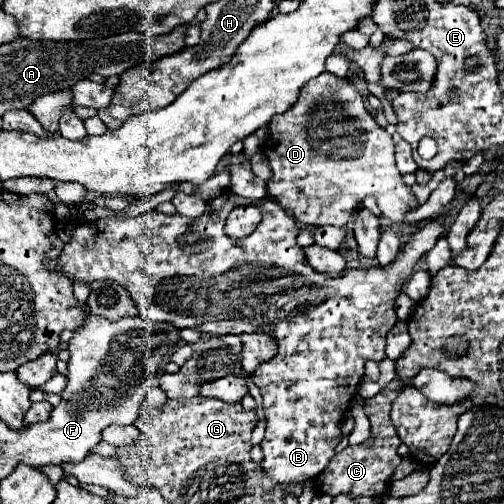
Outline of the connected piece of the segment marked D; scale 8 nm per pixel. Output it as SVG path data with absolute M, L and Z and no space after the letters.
M329 72L309 80L299 94L299 100L281 116L275 116L269 124L269 138L263 146L263 152L269 158L273 168L273 180L267 184L273 200L279 202L297 222L303 226L345 226L353 208L365 198L375 196L379 210L393 224L401 224L405 214L419 206L411 188L403 182L401 172L395 166L395 144L387 130L383 130L373 116L365 110L363 98L357 92L355 84L347 78L337 78Z

